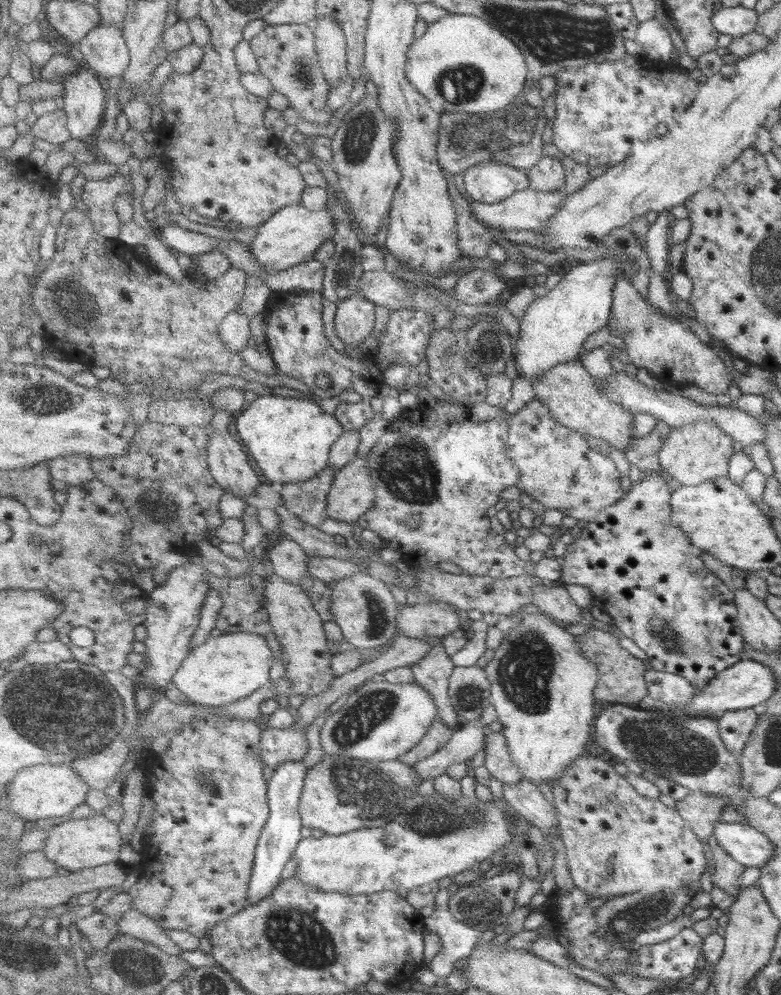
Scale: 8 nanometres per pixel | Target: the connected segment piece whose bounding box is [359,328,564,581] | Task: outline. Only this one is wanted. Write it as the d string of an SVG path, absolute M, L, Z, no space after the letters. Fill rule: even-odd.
M446 328L433 332L433 339L427 346L428 376L434 384L440 386L448 395L455 397L458 404L441 400L435 407L425 404L425 412L412 412L396 419L396 424L387 429L377 445L368 453L369 473L377 485L377 502L359 521L363 529L378 533L384 545L392 547L402 554L403 560L412 569L438 568L442 562L451 562L470 575L490 576L494 579L510 579L518 576L536 575L550 581L563 579L564 566L556 558L544 557L539 563L526 562L516 554L506 542L506 536L498 534L492 528L488 508L500 502L500 494L509 486L519 486L521 469L509 456L510 421L506 415L500 415L481 423L472 422L474 402L486 401L489 393L489 379L469 361L470 343L468 329L454 332ZM420 514L418 527L410 527L410 517Z

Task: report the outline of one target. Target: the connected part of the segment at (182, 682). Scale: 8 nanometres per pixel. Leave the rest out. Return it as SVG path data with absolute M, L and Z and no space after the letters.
M243 632L210 636L205 643L192 650L174 682L198 705L216 707L232 704L252 696L263 686L273 684L274 654L269 640L261 634Z

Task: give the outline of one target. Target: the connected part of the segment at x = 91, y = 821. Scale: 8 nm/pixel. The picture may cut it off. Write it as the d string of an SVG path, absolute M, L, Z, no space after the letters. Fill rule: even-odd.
M97 813L91 818L82 818L81 820L64 819L58 821L48 831L47 847L44 850L47 857L70 872L118 862L118 856L124 848L122 845L124 840L122 840L118 823L110 820L103 813Z

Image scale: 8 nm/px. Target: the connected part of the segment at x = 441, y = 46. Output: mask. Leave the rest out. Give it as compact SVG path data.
M451 13L438 22L430 23L426 33L410 47L406 74L440 114L444 111L493 114L509 110L524 97L531 72L525 54L502 29L496 28L480 16Z

